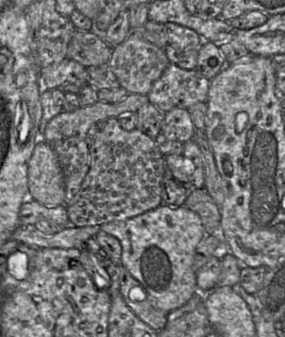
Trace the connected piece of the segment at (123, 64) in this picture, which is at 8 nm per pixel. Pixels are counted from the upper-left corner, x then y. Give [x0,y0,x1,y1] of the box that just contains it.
[108,32,170,95]

